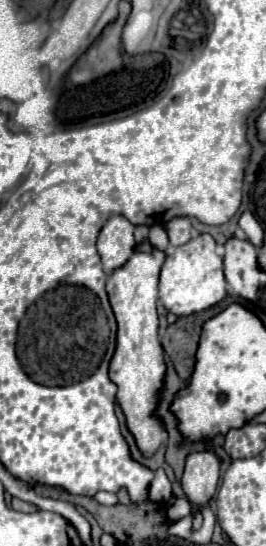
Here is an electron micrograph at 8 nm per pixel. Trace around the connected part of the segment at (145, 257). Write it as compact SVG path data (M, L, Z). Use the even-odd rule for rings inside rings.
M149 243L141 245L135 249L133 257L121 267L117 269L113 275L109 275L107 279L107 295L111 301L111 309L115 313L117 319L117 347L113 353L113 359L109 363L109 379L117 385L117 403L123 409L125 421L127 421L127 429L131 431L137 449L141 451L143 457L151 457L161 443L167 439L167 433L163 431L163 425L151 417L151 413L157 407L157 391L161 389L163 383L163 375L165 375L165 361L163 361L163 349L157 341L157 329L159 329L159 321L157 321L157 281L159 281L159 269L165 261L165 253L153 249Z

